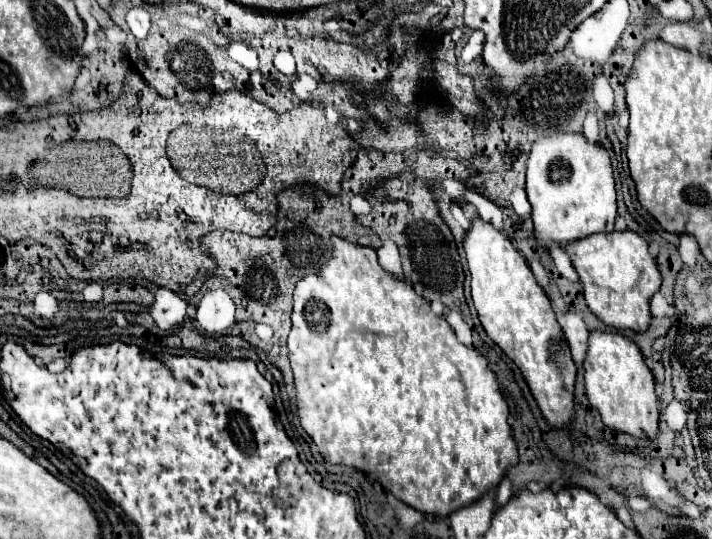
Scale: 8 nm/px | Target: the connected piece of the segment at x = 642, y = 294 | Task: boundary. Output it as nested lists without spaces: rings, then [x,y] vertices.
[[[612,232],[612,234],[594,234],[582,238],[580,242],[572,242],[566,246],[566,252],[572,258],[576,272],[580,274],[580,282],[584,288],[584,298],[592,314],[596,314],[606,326],[618,330],[646,332],[650,326],[650,298],[662,284],[662,276],[658,272],[656,260],[648,252],[648,242],[634,232]]]

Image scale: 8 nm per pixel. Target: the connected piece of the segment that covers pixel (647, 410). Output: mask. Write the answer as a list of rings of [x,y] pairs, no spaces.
[[[592,332],[588,340],[588,356],[584,360],[586,396],[600,412],[602,422],[616,432],[634,438],[654,440],[658,436],[658,398],[654,392],[654,376],[646,366],[638,346],[618,332]]]

